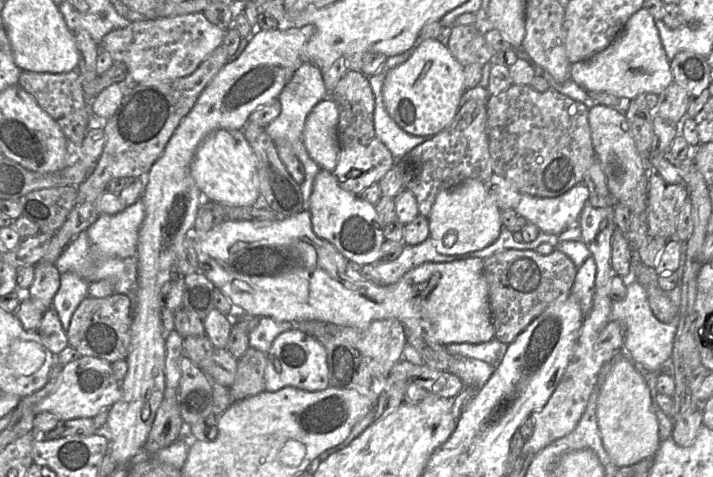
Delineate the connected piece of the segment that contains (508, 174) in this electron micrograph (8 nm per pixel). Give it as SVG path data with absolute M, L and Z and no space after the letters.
M512 84L507 90L490 95L487 99L487 135L489 139L489 152L492 158L493 172L502 176L513 184L521 194L529 194L538 197L558 197L575 185L584 181L584 175L589 167L595 162L596 154L591 140L591 131L588 121L589 108L583 103L571 99L570 97L557 92L554 88L549 88L545 92L536 91L531 85Z

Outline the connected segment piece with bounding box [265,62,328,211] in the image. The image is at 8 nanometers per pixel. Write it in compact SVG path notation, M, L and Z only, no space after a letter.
M303 62L278 97L281 104L279 116L265 128L275 145L288 145L304 166L305 179L300 185L303 198L303 211L310 209L310 197L314 179L321 170L320 166L309 156L306 150L304 144L304 126L311 110L326 97L328 97L328 91L324 84L321 70L311 62Z

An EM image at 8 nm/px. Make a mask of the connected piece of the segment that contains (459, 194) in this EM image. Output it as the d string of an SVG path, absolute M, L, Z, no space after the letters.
M469 179L440 191L428 218L430 237L443 255L460 255L481 250L494 243L501 232L501 210L486 190L484 182Z

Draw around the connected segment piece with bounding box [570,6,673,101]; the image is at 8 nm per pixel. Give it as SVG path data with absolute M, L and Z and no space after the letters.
M644 6L628 19L606 49L587 60L571 64L570 77L586 91L611 93L622 101L646 93L660 95L673 83L670 60L662 46L655 20Z

